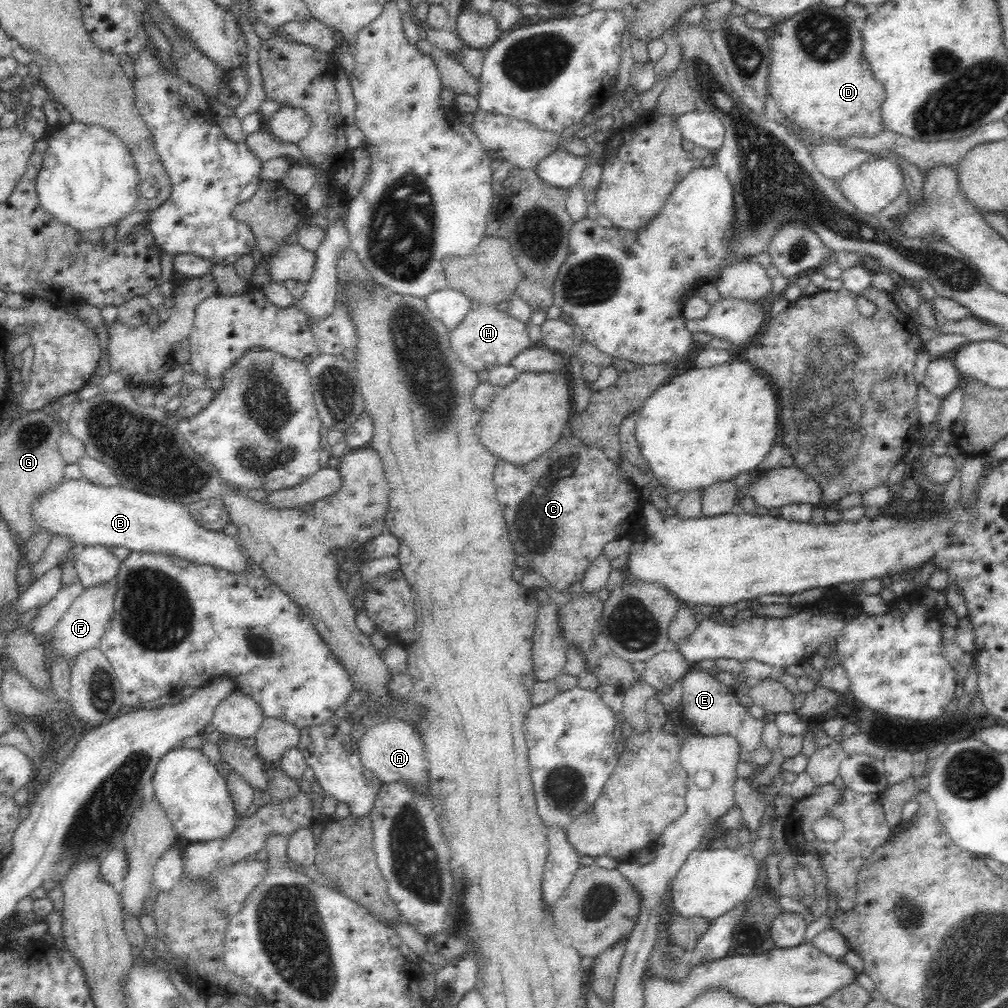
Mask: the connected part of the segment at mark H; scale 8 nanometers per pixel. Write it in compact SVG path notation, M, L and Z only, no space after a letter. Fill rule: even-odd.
M474 305L460 325L450 331L449 340L458 360L476 372L510 365L512 359L531 347L524 323L511 318L506 312L498 312L494 306L486 305Z

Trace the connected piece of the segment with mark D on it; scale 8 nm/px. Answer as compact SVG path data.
M818 3L792 18L777 23L774 36L769 40L771 66L767 80L768 94L778 109L797 126L826 138L844 136L874 136L882 131L880 104L884 102L884 85L870 70L862 52L862 33L854 19L840 8Z

